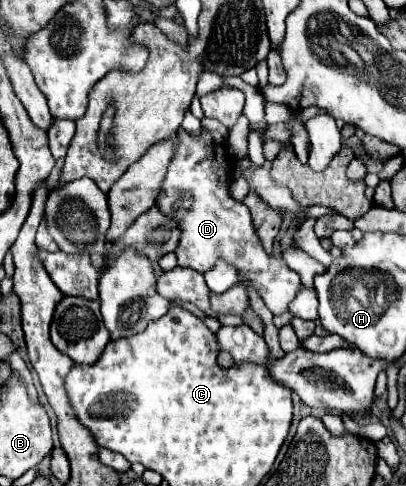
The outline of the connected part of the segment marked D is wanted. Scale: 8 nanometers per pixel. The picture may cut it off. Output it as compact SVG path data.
M179 129L175 145L175 157L181 157L183 165L167 167L167 175L161 183L161 195L155 199L155 207L163 215L169 215L181 223L181 239L175 249L177 265L205 273L217 259L225 259L227 263L233 263L237 271L241 271L239 285L255 287L273 315L285 313L301 289L299 275L289 269L283 259L263 251L249 209L245 203L231 197L229 183L235 171L235 159L229 157L225 143L215 141L207 129L201 129L197 135Z

